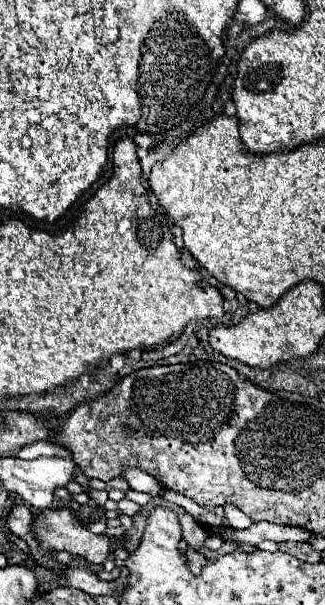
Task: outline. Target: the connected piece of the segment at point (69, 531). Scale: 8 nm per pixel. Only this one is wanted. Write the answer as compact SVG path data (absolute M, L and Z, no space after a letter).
M49 509L35 523L41 549L69 551L85 557L89 563L105 563L111 549L111 539L91 533L69 509Z

